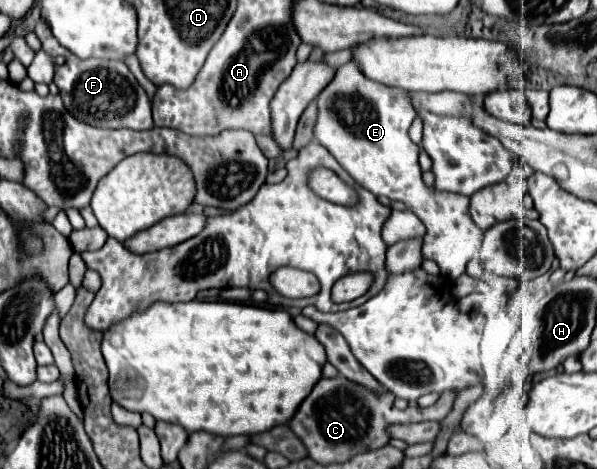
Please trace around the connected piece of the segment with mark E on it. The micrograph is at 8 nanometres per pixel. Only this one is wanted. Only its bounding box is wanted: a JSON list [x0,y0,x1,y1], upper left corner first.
[314,62,484,280]

